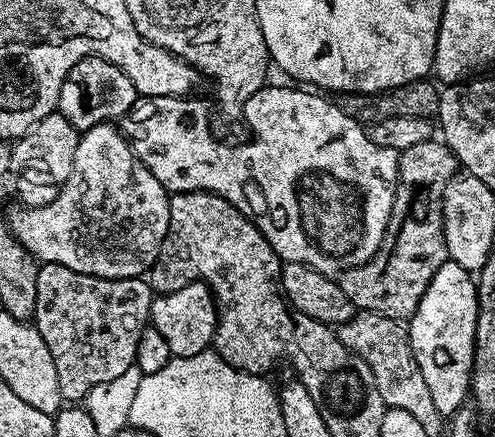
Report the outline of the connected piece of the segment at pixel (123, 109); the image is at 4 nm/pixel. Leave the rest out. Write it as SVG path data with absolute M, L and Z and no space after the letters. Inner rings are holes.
M87 56L79 60L66 74L60 91L58 111L70 121L77 130L93 128L99 124L116 122L132 109L132 103L138 98L134 82L118 70L109 60L100 56Z

